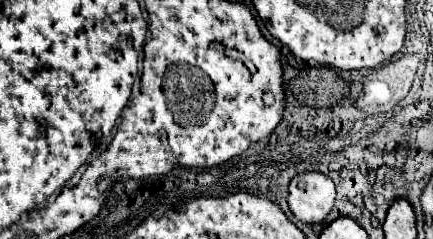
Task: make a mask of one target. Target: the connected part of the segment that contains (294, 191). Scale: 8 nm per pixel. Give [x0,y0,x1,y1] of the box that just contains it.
[288,172,334,222]

